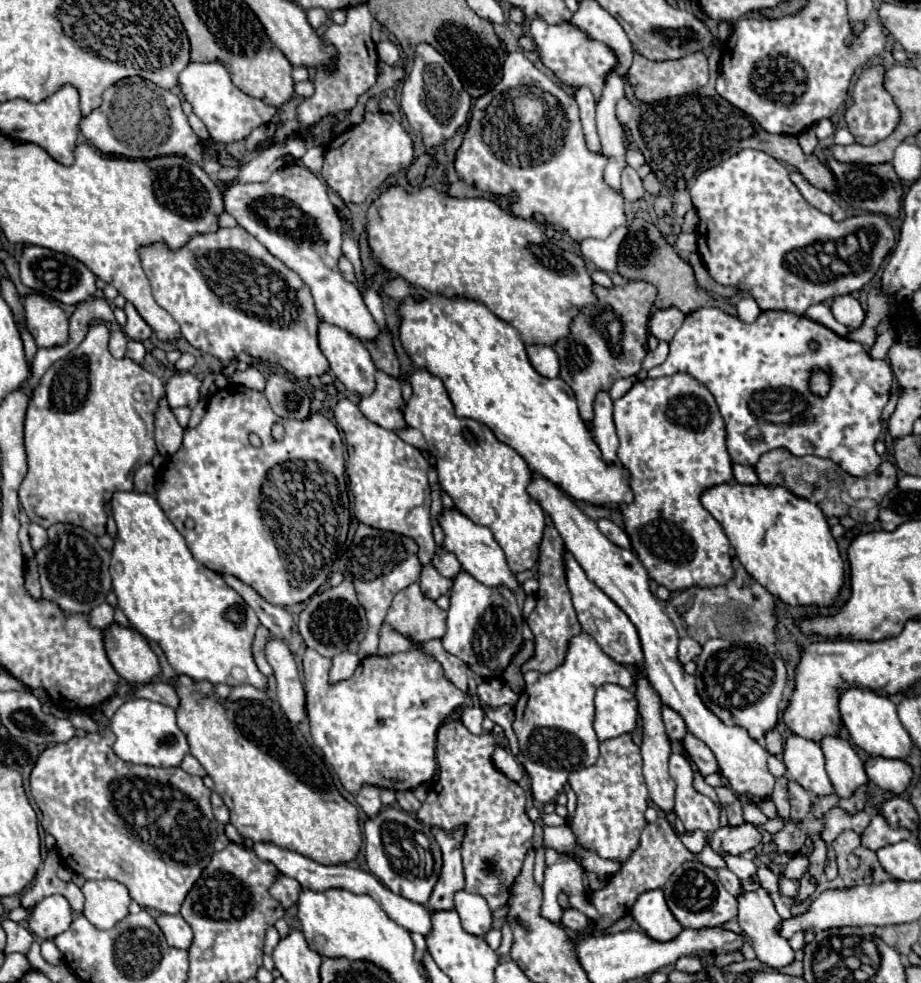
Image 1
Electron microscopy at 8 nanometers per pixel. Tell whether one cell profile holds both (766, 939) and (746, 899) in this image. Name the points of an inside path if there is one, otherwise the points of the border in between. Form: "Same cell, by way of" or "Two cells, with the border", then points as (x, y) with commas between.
Same cell, by way of (754, 919)

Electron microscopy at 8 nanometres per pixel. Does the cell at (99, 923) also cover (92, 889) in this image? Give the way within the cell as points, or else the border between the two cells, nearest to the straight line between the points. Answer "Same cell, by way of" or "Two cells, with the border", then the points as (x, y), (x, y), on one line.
Same cell, by way of (91, 906)

